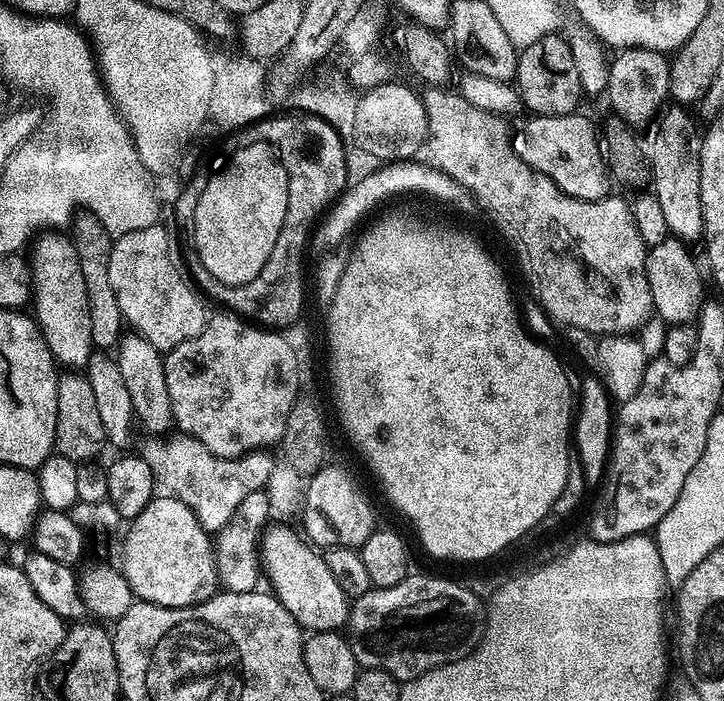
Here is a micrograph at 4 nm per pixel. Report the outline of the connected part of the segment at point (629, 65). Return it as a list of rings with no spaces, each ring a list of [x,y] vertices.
[[[626,48],[617,51],[608,65],[608,87],[606,98],[615,115],[625,125],[649,123],[665,107],[669,99],[670,60],[665,53],[646,50],[645,48]]]

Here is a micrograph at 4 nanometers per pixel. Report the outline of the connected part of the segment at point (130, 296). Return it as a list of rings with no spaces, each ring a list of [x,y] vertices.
[[[157,222],[142,230],[127,232],[115,237],[110,250],[110,286],[117,295],[118,306],[121,307],[123,319],[133,324],[135,331],[147,340],[162,354],[172,348],[182,346],[190,338],[202,334],[206,311],[201,293],[194,287],[190,273],[185,264],[185,253],[176,245],[176,240]]]

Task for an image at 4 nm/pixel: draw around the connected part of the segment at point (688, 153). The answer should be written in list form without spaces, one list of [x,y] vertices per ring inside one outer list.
[[[668,106],[643,129],[642,154],[652,163],[651,195],[662,206],[669,233],[677,240],[699,241],[704,234],[702,198],[700,197],[700,154],[688,137],[692,116],[685,107]]]

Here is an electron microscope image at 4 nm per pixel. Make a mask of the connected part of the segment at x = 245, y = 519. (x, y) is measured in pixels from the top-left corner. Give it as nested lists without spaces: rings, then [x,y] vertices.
[[[264,490],[254,494],[246,494],[238,505],[238,510],[230,514],[230,522],[222,526],[214,536],[214,551],[216,553],[216,578],[219,587],[226,592],[255,592],[259,580],[262,580],[260,566],[260,538],[264,529],[269,525],[271,502]]]

